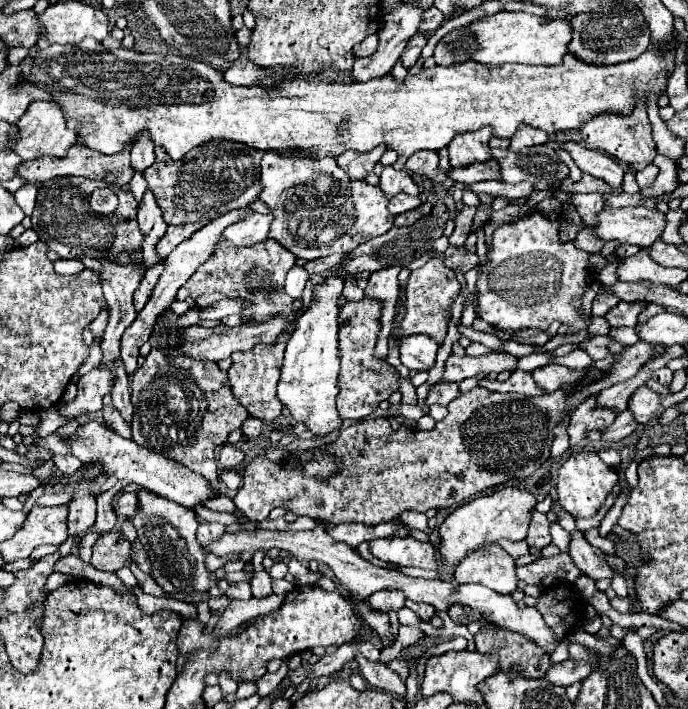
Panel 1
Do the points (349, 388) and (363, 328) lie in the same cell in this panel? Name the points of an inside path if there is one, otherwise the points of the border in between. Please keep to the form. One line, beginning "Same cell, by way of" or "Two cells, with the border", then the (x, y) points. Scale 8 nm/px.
Same cell, by way of (347, 352), (354, 347)

